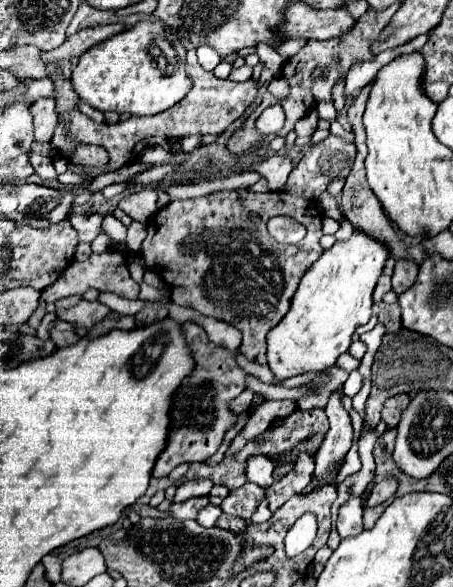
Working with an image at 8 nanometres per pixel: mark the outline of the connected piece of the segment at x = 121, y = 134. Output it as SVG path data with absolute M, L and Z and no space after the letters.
M195 50L187 52L187 74L193 80L193 88L189 90L189 94L175 104L173 108L159 112L155 116L131 116L125 122L117 122L117 124L97 124L91 118L87 118L85 114L81 114L79 110L71 110L66 114L59 116L56 130L52 136L51 143L62 157L72 163L72 151L68 151L73 145L66 145L66 122L67 130L69 130L69 140L73 138L73 142L79 144L93 144L93 146L103 146L107 148L109 154L108 169L106 172L119 170L121 166L133 162L141 150L161 144L165 140L173 140L173 138L187 138L191 134L217 134L223 132L231 122L235 122L237 118L243 116L243 112L247 110L247 106L255 100L257 96L257 84L253 80L247 82L231 82L227 80L219 80L213 76L213 72L207 72L199 66L197 62L197 54Z

